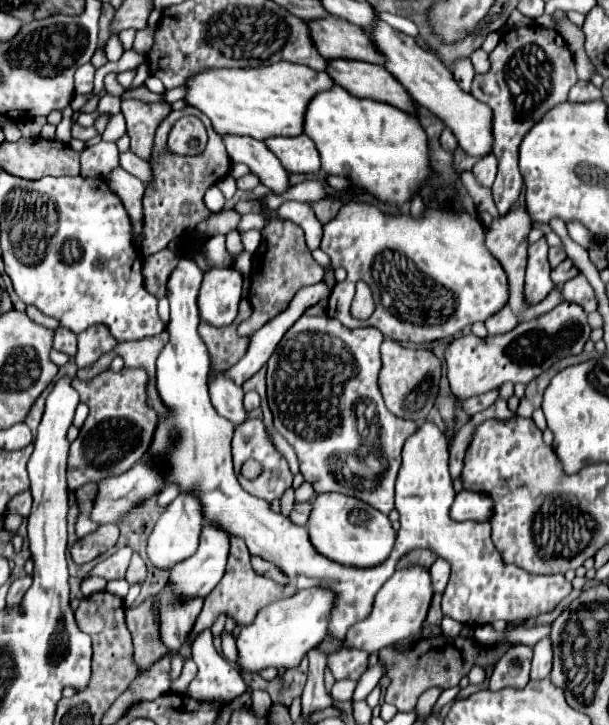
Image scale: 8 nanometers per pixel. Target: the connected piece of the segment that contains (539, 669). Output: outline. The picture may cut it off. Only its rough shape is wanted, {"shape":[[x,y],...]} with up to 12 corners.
{"shape":[[552,642],[534,646],[530,680],[542,680],[552,670]]}

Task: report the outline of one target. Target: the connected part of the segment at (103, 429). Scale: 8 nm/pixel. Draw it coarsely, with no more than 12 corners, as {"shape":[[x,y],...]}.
{"shape":[[140,368],[74,378],[90,414],[70,446],[68,488],[120,476],[158,414]]}

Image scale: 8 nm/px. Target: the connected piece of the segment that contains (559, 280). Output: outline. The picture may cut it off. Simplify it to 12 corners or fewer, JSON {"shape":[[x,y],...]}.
{"shape":[[570,258],[552,270],[552,282],[562,286],[578,274]]}

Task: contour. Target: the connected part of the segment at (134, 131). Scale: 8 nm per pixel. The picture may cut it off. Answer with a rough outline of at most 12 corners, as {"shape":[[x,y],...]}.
{"shape":[[124,100],[130,150],[150,162],[172,104]]}

